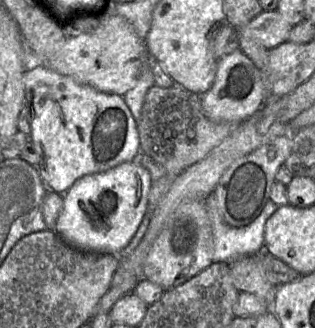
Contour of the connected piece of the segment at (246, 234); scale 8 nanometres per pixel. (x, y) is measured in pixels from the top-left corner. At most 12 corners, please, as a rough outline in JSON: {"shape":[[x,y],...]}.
{"shape":[[213,193],[205,206],[213,262],[227,264],[264,247],[269,199],[252,223],[224,222]]}

